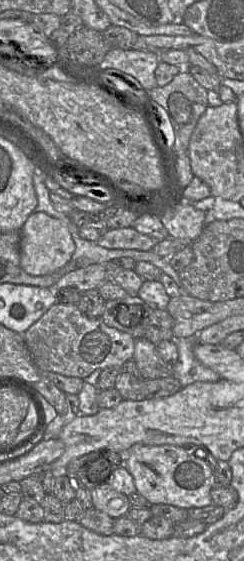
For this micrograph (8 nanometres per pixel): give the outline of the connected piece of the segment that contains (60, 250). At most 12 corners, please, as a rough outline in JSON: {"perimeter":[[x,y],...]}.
{"perimeter":[[33,212],[19,231],[20,267],[51,274],[70,261],[69,229]]}

